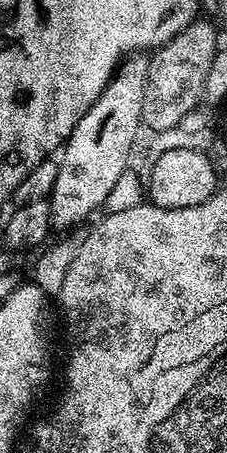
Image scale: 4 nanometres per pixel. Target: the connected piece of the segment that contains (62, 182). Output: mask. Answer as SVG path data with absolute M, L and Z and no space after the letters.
M145 54L128 57L109 81L108 88L91 106L91 110L83 114L65 141L59 156L53 195L48 197L54 229L73 228L83 223L96 208L104 209L115 182L130 167L129 155L137 144L137 135L143 132L141 115L149 61L150 57Z

